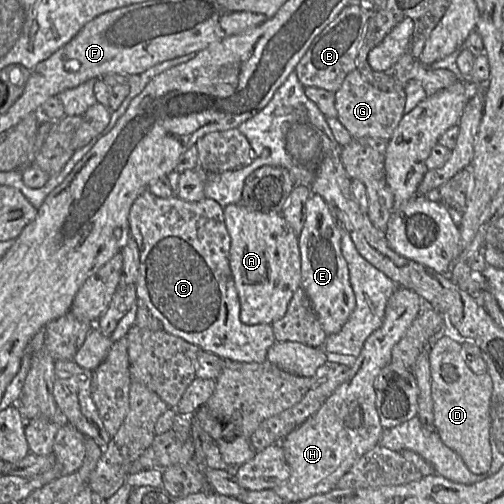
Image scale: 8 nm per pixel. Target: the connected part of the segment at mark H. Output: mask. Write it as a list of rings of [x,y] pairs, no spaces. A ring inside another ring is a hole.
[[[398,286],[387,302],[382,325],[365,341],[360,354],[356,357],[355,364],[350,368],[347,379],[327,398],[315,414],[280,442],[289,466],[290,475],[284,483],[273,490],[286,503],[305,500],[311,496],[324,494],[335,489],[338,481],[351,469],[355,462],[365,453],[379,445],[385,429],[380,423],[375,405],[376,392],[374,381],[382,369],[390,363],[393,347],[405,335],[423,306],[424,300],[416,292]],[[356,407],[361,409],[362,424],[357,428],[350,428],[345,425],[344,419],[348,418],[351,409]]]

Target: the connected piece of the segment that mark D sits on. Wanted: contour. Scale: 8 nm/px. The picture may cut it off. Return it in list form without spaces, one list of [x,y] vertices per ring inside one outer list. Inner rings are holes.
[[[451,330],[439,335],[429,350],[434,430],[441,441],[457,452],[471,472],[486,474],[492,463],[492,378],[488,373],[475,374],[462,351],[462,340]]]

